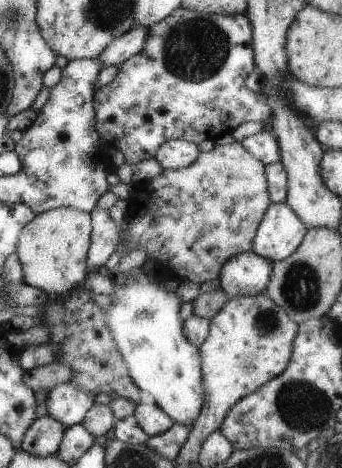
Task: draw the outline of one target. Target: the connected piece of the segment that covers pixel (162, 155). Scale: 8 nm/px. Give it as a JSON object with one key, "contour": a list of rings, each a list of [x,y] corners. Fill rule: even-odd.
{"contour":[[[171,139],[158,148],[155,158],[164,170],[177,170],[192,165],[198,159],[200,152],[198,144]]]}

